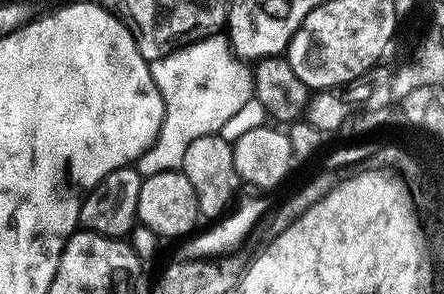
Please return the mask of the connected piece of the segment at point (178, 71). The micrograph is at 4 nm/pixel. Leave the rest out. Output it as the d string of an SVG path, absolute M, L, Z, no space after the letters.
M222 34L206 36L185 48L177 48L164 58L149 61L149 65L164 102L164 122L153 146L136 161L143 178L181 169L184 150L188 150L196 138L221 133L224 122L254 95L251 65L234 52L229 39Z

